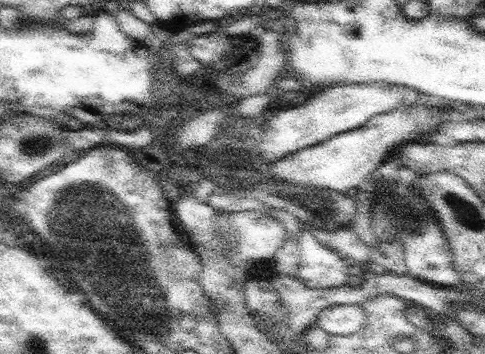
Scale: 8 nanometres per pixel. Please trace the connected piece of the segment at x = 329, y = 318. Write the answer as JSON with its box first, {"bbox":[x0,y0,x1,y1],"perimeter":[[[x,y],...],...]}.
{"bbox":[310,304,366,336],"perimeter":[[[361,304],[331,305],[321,310],[310,326],[323,328],[331,336],[346,336],[363,329],[366,311]]]}

